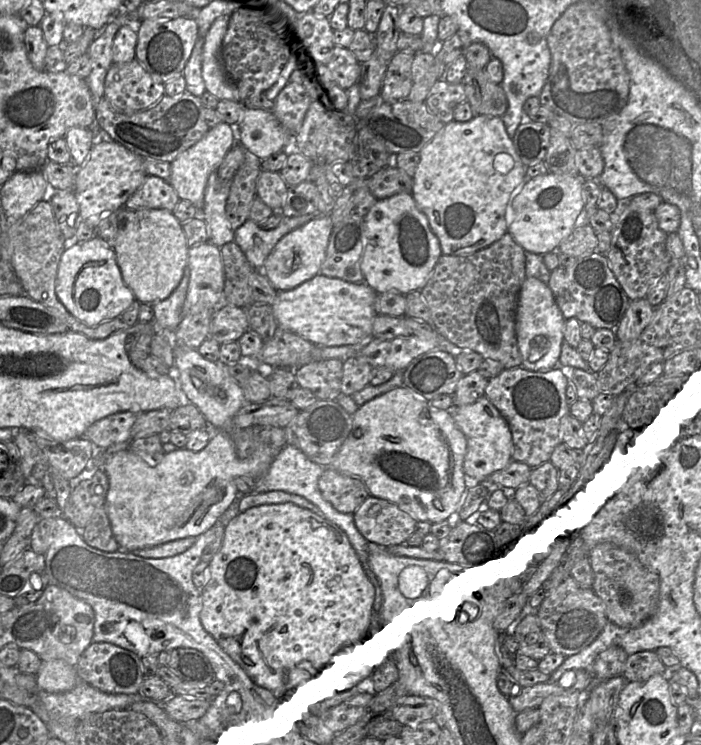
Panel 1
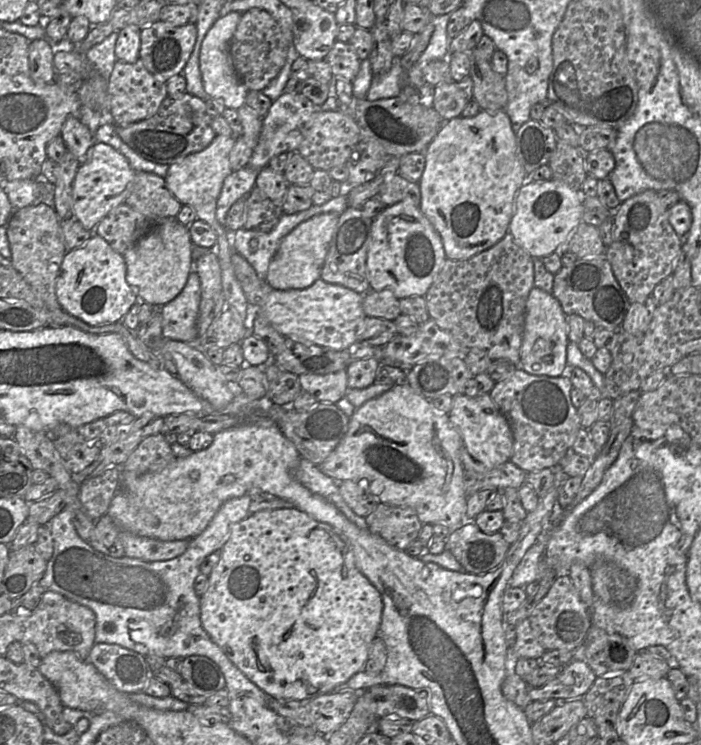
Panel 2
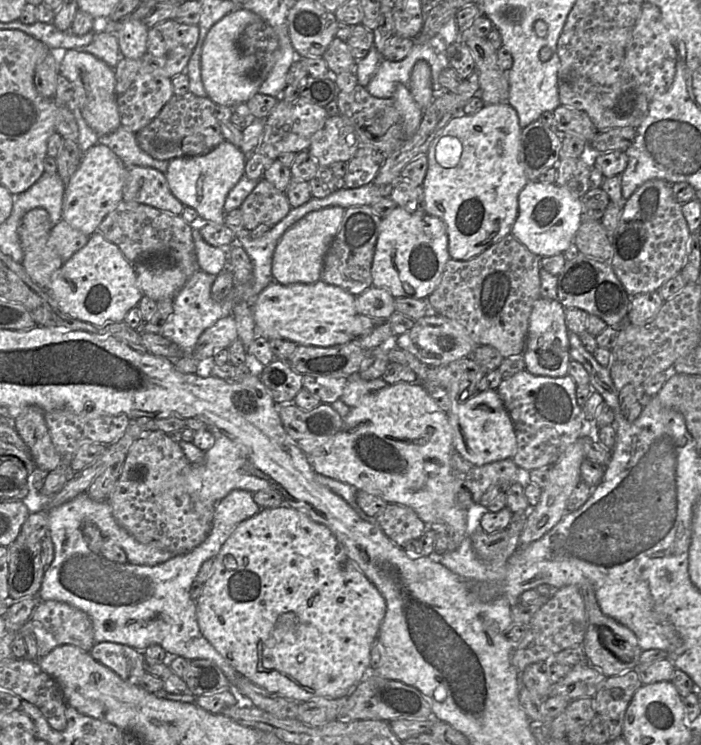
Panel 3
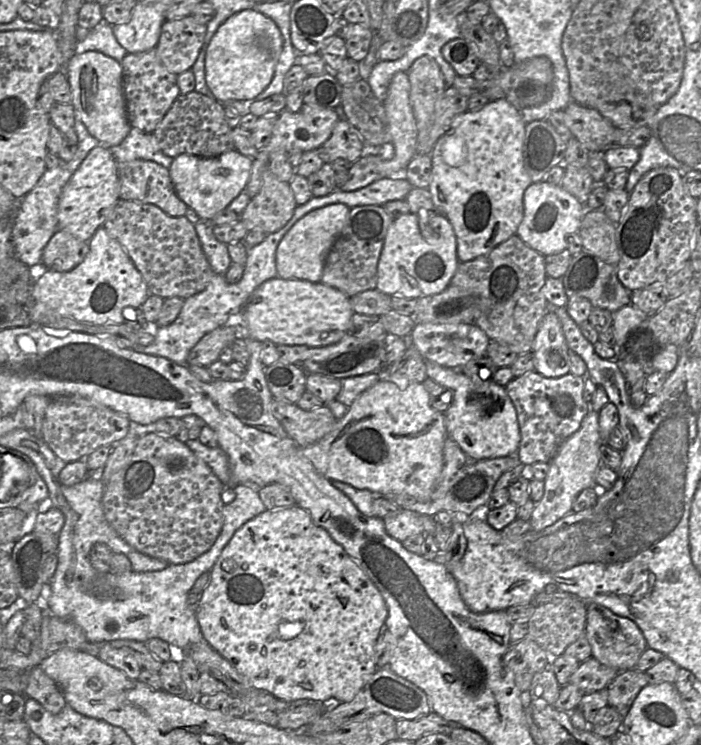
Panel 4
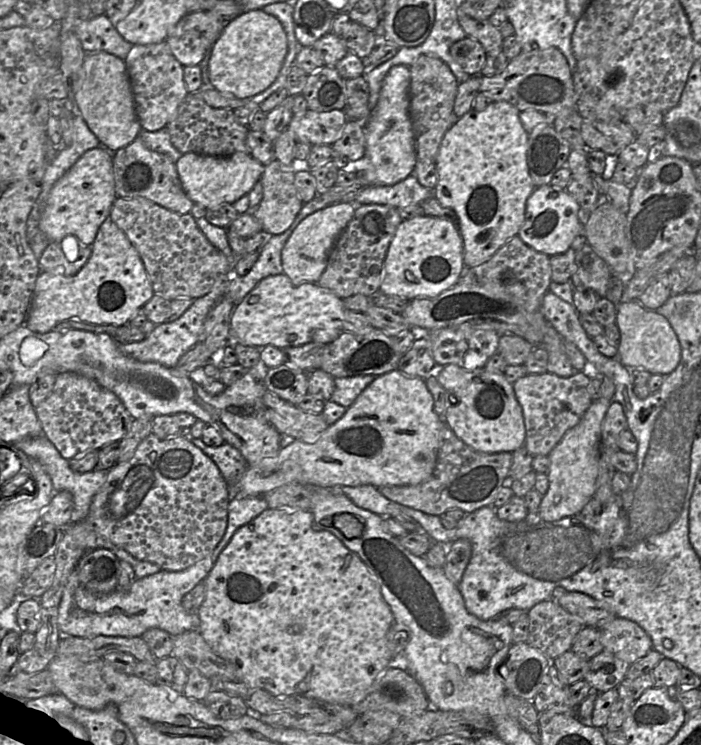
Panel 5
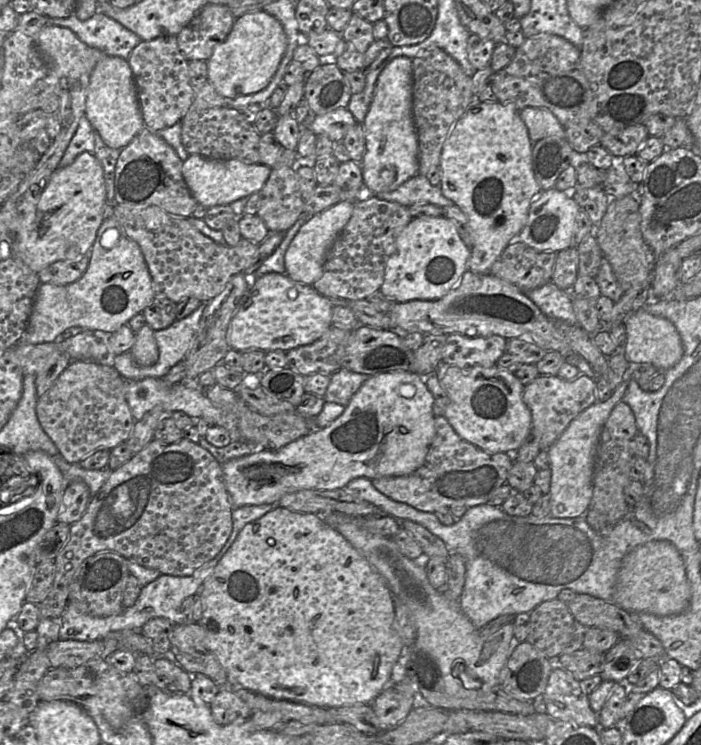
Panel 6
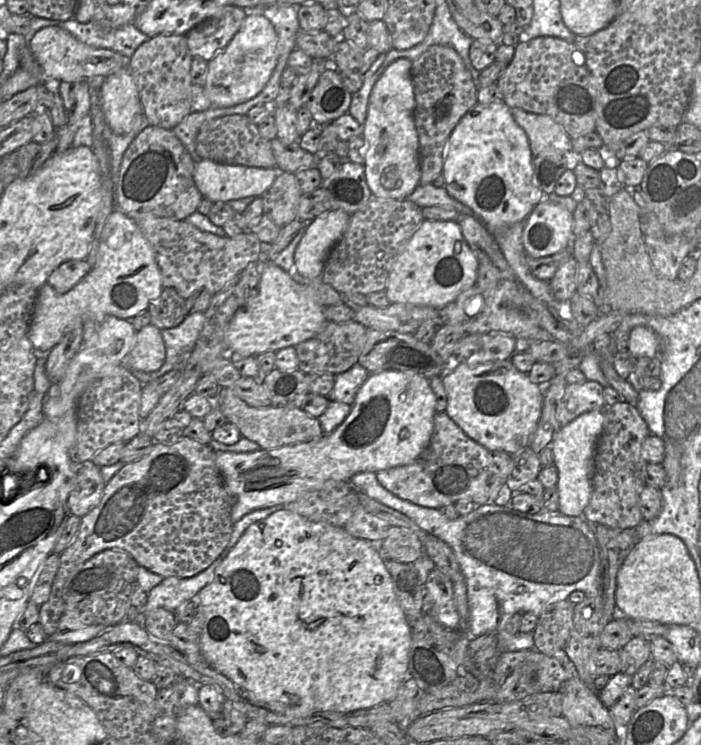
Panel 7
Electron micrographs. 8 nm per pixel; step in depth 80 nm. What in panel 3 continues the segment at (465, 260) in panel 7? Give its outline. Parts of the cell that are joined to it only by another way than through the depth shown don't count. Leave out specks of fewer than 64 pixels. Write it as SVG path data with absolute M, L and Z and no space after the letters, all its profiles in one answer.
M397 206L381 220L371 266L373 286L387 290L394 298L426 299L437 287L449 259L444 222L436 216L409 213Z

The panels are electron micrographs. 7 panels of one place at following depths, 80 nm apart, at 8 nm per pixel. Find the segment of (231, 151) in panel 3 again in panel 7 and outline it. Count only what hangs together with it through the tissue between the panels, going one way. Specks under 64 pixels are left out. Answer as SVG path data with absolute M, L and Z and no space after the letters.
M202 158L195 163L193 179L204 198L208 198L212 202L227 202L248 196L261 196L272 185L279 171L277 167L260 168L223 164Z

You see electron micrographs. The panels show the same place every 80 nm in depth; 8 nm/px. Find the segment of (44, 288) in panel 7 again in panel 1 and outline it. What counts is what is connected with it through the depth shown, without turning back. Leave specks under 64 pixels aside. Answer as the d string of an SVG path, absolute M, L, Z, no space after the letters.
M100 237L77 242L65 240L55 284L55 292L67 311L87 326L97 326L121 314L134 302L132 290L125 284L116 254Z

